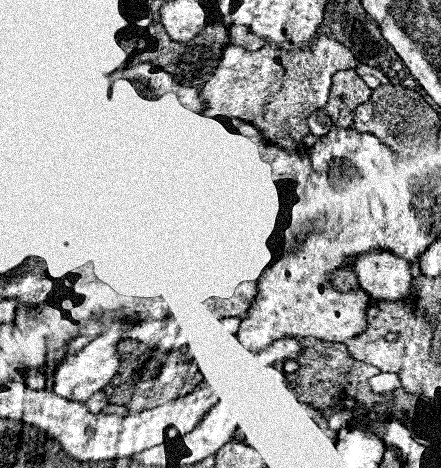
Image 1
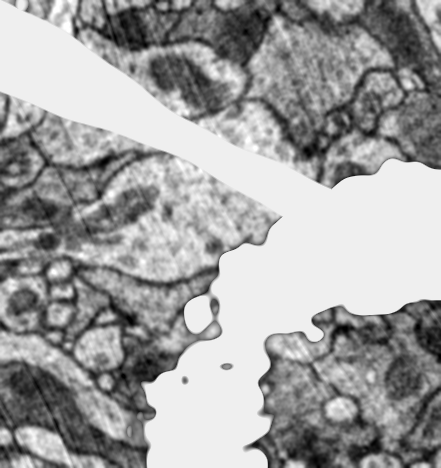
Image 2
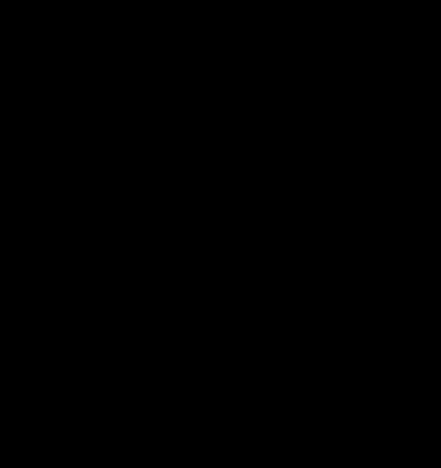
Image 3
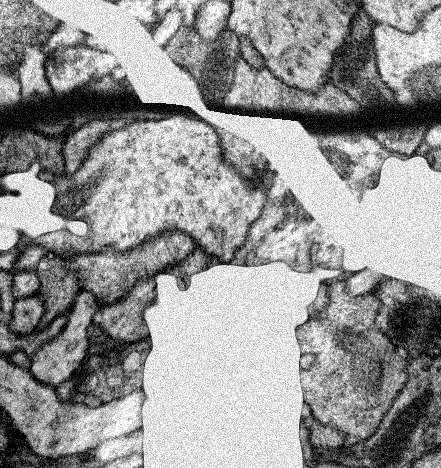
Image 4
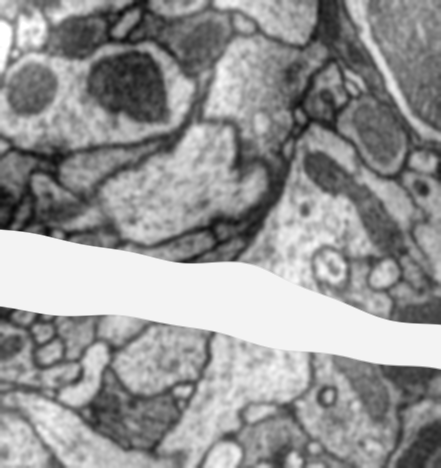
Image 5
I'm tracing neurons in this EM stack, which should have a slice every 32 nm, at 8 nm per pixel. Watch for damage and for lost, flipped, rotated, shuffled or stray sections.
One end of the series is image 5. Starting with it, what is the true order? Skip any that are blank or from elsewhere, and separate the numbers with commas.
5, 4, 1, 2

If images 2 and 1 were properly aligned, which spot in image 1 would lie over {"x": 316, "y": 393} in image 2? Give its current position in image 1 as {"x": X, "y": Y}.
{"x": 357, "y": 372}

